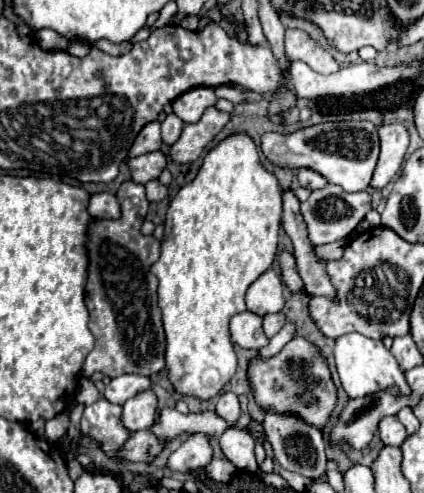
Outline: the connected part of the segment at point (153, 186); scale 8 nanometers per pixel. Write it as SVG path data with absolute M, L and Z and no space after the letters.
M158 180L146 182L144 188L146 188L146 198L148 198L150 202L158 202L158 200L162 200L162 198L168 194L168 188L166 188L164 184L160 184Z

